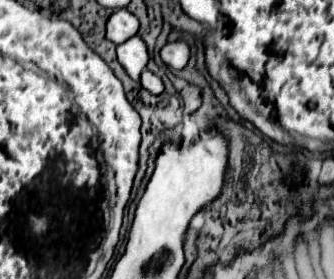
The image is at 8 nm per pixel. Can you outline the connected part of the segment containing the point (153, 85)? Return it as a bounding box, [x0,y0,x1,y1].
[141,70,165,94]

